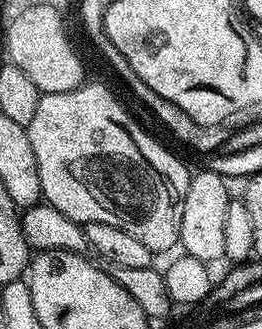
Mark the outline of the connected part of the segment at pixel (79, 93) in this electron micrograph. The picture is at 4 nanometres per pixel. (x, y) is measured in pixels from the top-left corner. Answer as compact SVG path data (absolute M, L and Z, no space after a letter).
M90 82L64 93L43 93L26 128L40 169L43 200L77 223L116 225L155 253L177 248L191 168L186 168L156 136L149 135L104 84Z

